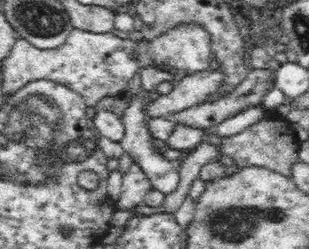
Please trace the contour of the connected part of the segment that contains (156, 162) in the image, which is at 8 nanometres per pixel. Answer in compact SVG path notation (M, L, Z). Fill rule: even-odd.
M138 93L132 97L127 107L126 112L120 117L125 127L125 137L121 139L120 145L129 157L132 158L134 164L139 165L139 168L144 172L144 175L150 180L152 189L162 191L168 195L177 189L180 183L178 170L162 155L160 149L155 149L152 145L152 135L148 129L148 117L146 115L146 96Z

